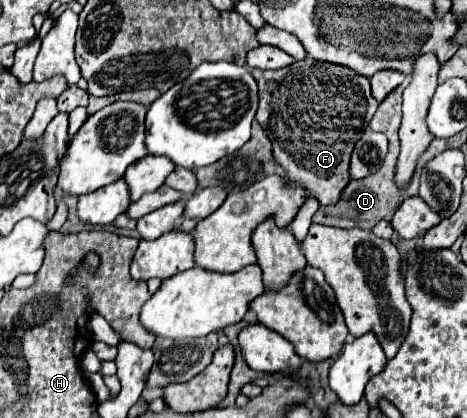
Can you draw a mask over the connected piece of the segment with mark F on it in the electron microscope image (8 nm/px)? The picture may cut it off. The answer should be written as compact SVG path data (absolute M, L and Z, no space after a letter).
M307 59L275 71L251 69L251 75L259 85L259 109L255 119L273 143L275 163L321 205L337 203L351 179L351 151L379 105L371 95L369 79L337 63L311 61L307 65Z

